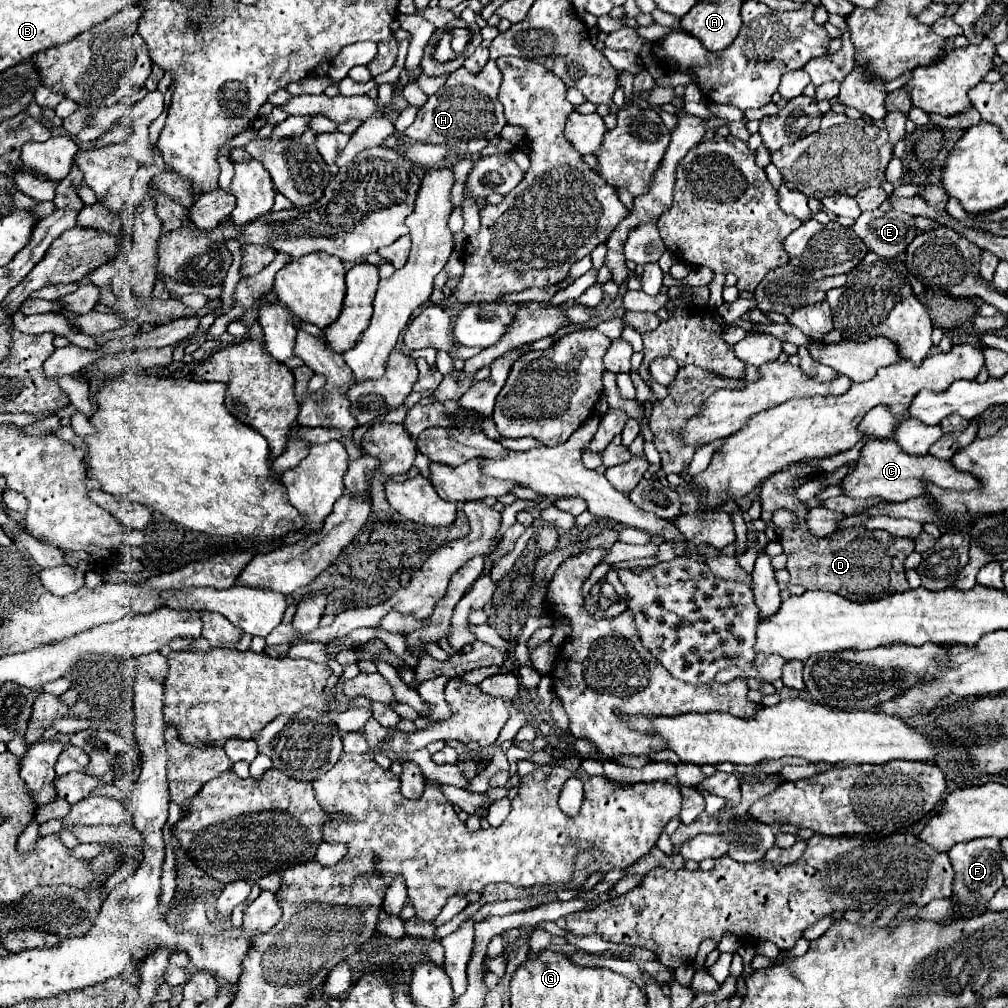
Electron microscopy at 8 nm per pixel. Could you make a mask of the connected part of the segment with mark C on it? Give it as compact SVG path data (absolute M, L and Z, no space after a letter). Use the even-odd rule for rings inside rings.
M892 438L866 442L856 470L842 480L842 486L846 488L846 496L850 498L866 500L878 496L888 502L900 502L900 500L924 496L928 494L928 484L936 484L940 488L950 488L950 490L980 488L980 480L976 476L958 470L952 462L934 456L910 456L902 452L902 448Z

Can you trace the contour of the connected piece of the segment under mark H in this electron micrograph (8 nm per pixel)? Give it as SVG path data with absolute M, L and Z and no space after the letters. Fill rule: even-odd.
M488 60L478 74L472 74L466 68L458 68L450 76L474 76L472 92L468 94L468 84L464 80L450 78L436 94L428 96L428 102L418 110L414 124L408 126L404 134L424 144L444 144L448 146L448 156L464 158L468 140L474 138L492 140L506 126L502 104L498 102L498 86L502 82L502 74L498 72L496 64Z

